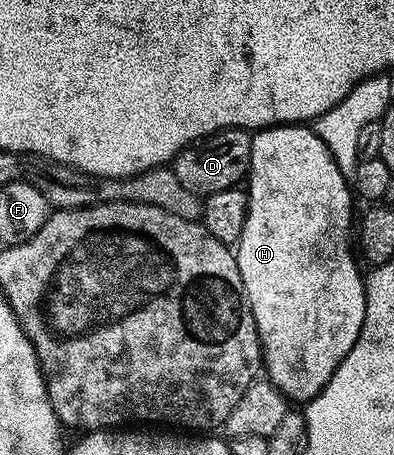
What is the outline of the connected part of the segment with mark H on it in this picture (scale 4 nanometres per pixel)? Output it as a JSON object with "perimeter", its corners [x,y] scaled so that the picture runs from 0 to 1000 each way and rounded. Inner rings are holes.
{"perimeter":[[[744,270],[736,275],[685,275],[675,284],[652,284],[640,292],[640,330],[635,332],[635,358],[629,360],[629,385],[624,391],[624,422],[629,426],[629,462],[624,481],[614,490],[609,525],[594,541],[604,596],[619,633],[619,657],[640,677],[640,699],[650,712],[650,725],[660,738],[660,763],[665,769],[665,811],[678,835],[690,848],[728,873],[734,884],[779,886],[805,873],[827,851],[827,842],[848,824],[848,815],[868,798],[873,782],[898,763],[909,736],[924,716],[929,692],[929,648],[924,644],[924,609],[904,585],[904,565],[893,558],[893,530],[883,519],[893,512],[893,442],[898,424],[888,413],[886,391],[848,358],[848,341],[807,305],[799,281],[772,270]]]}

